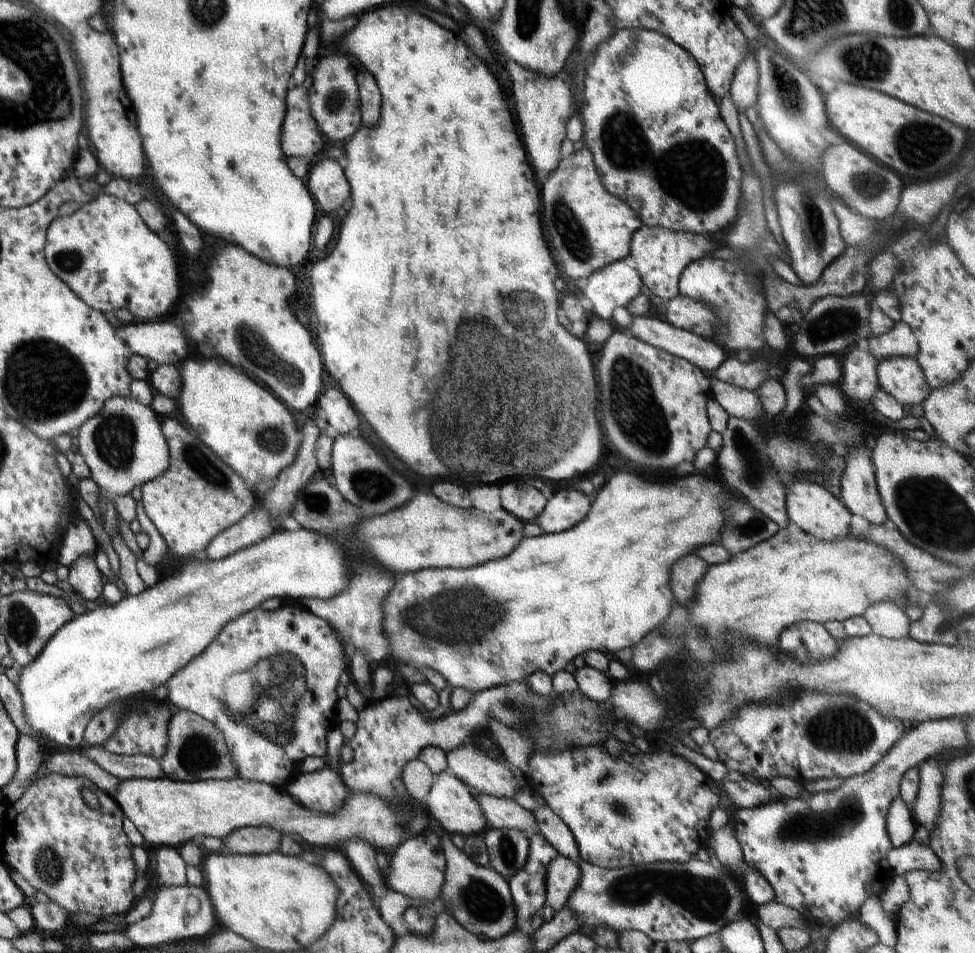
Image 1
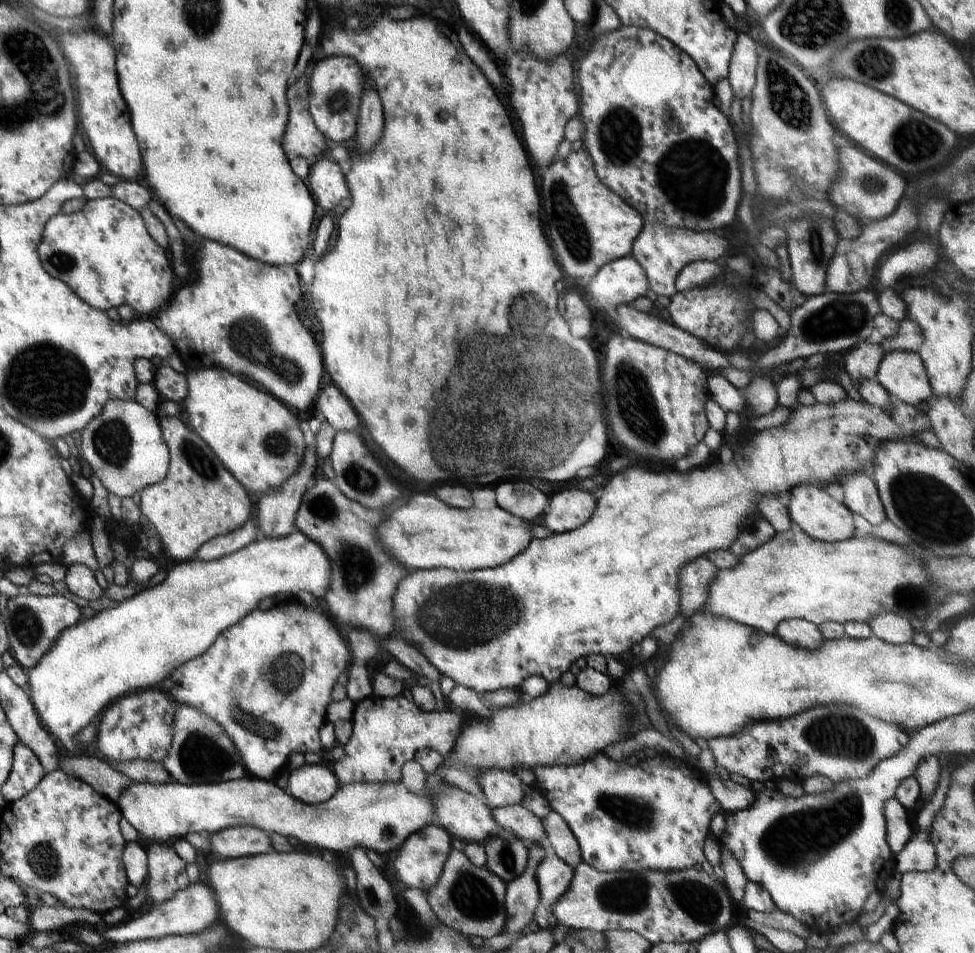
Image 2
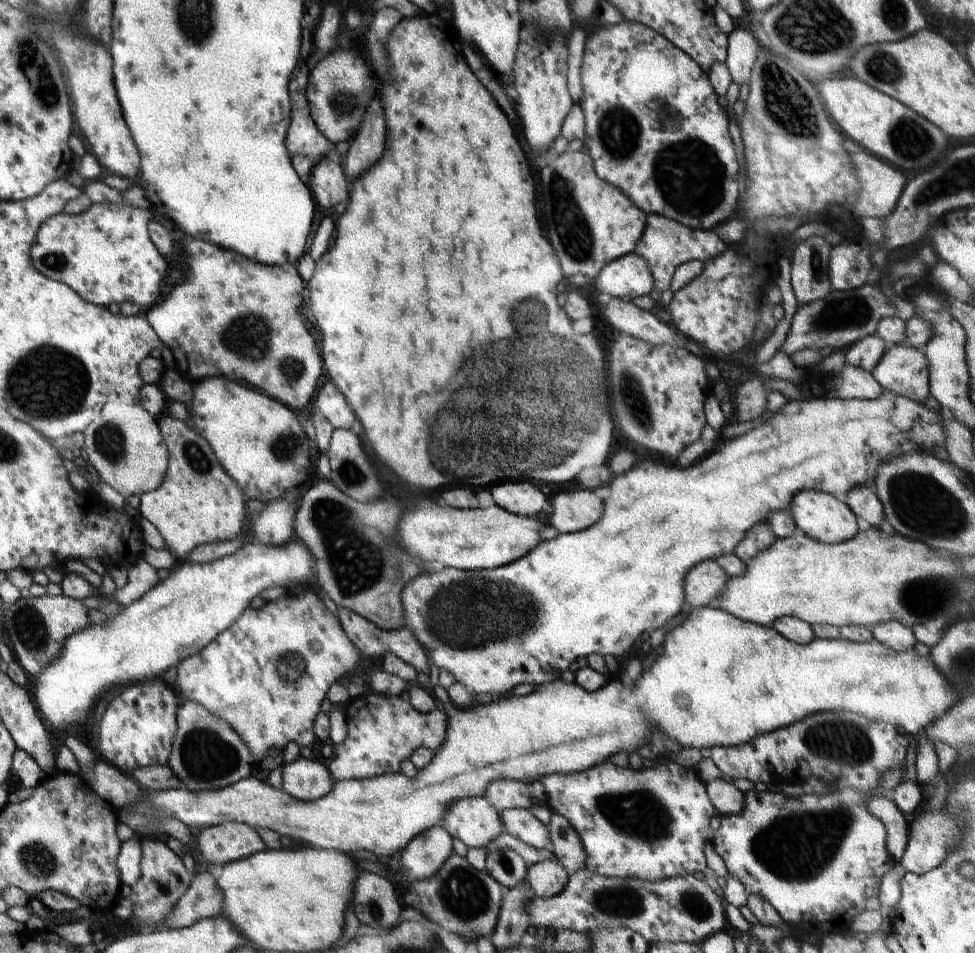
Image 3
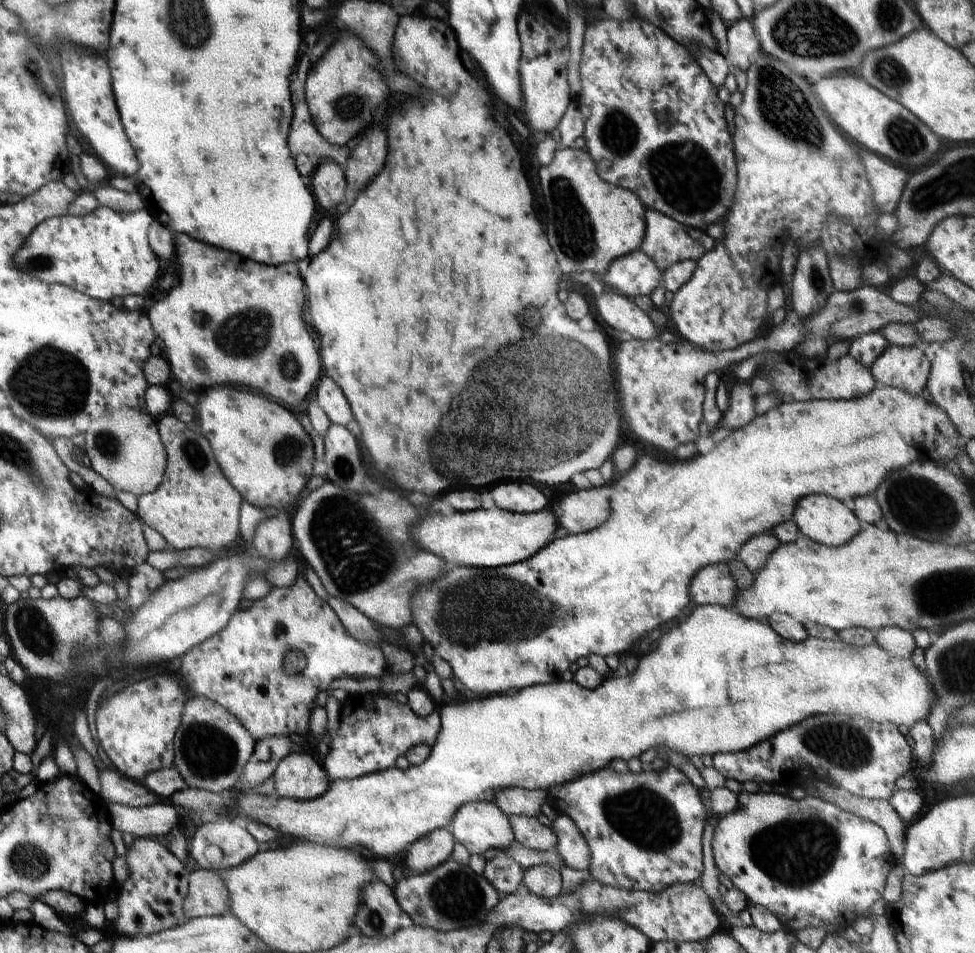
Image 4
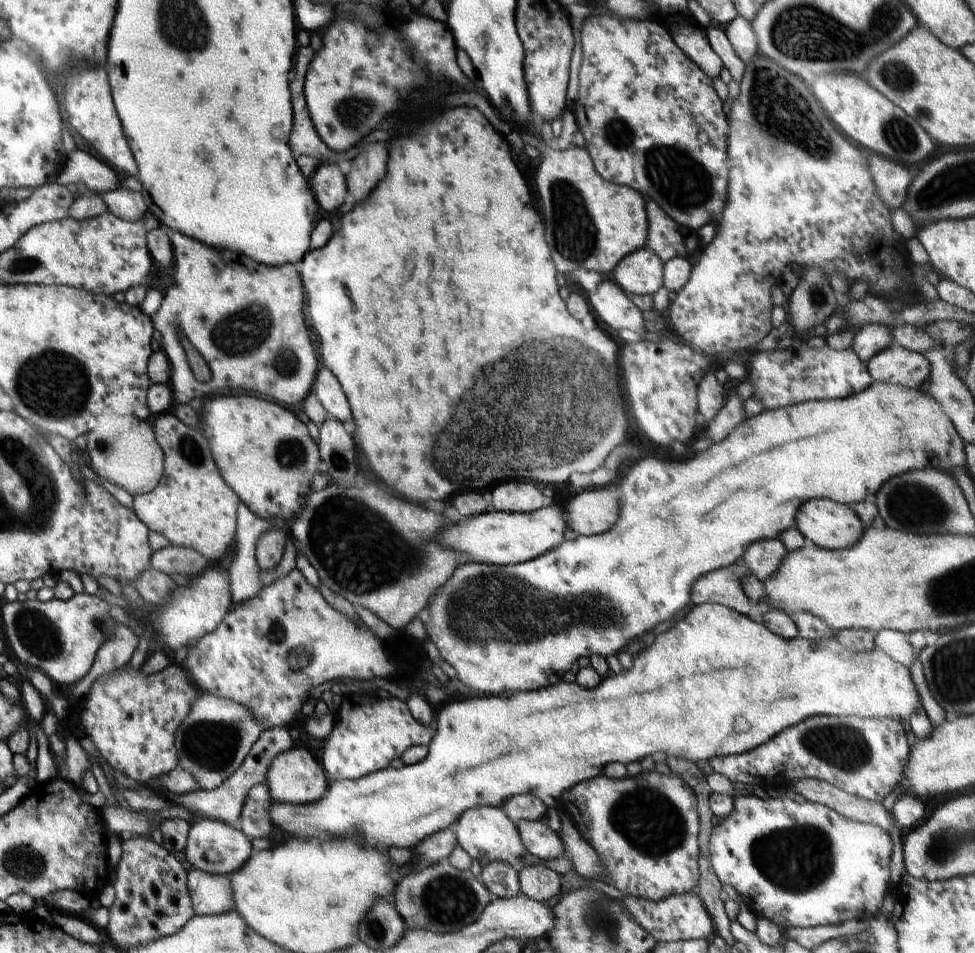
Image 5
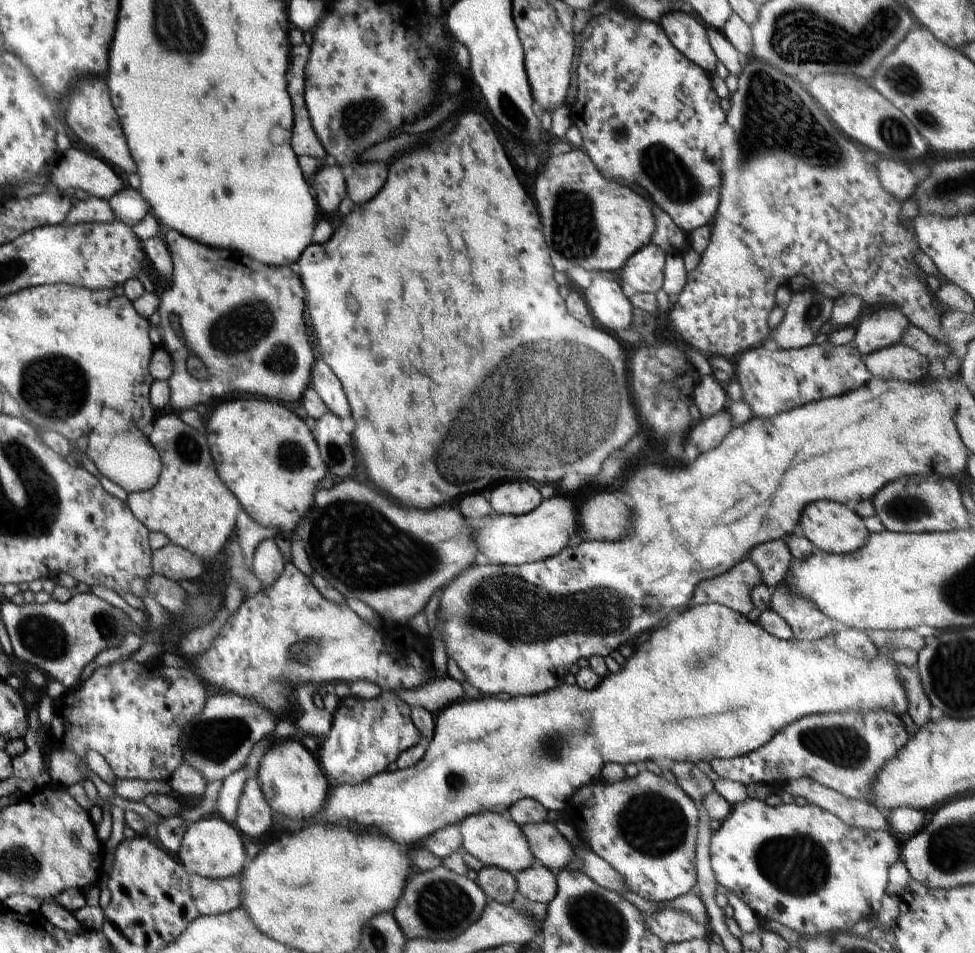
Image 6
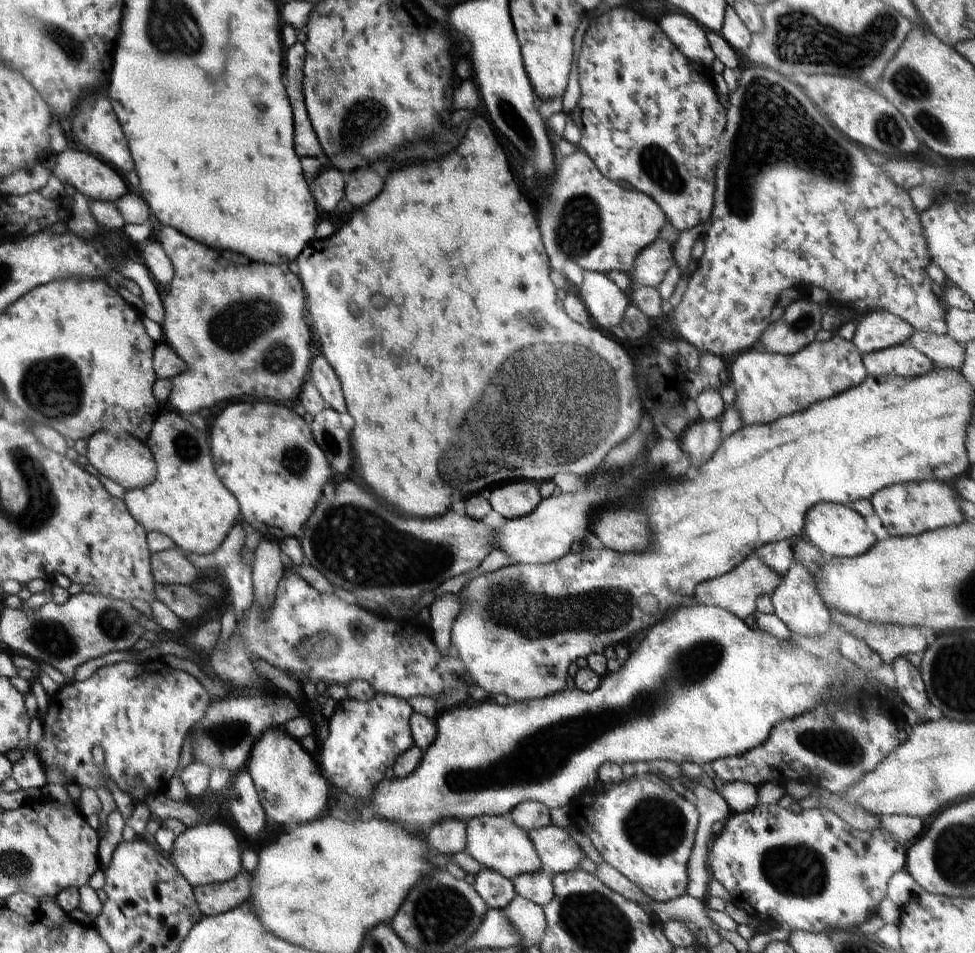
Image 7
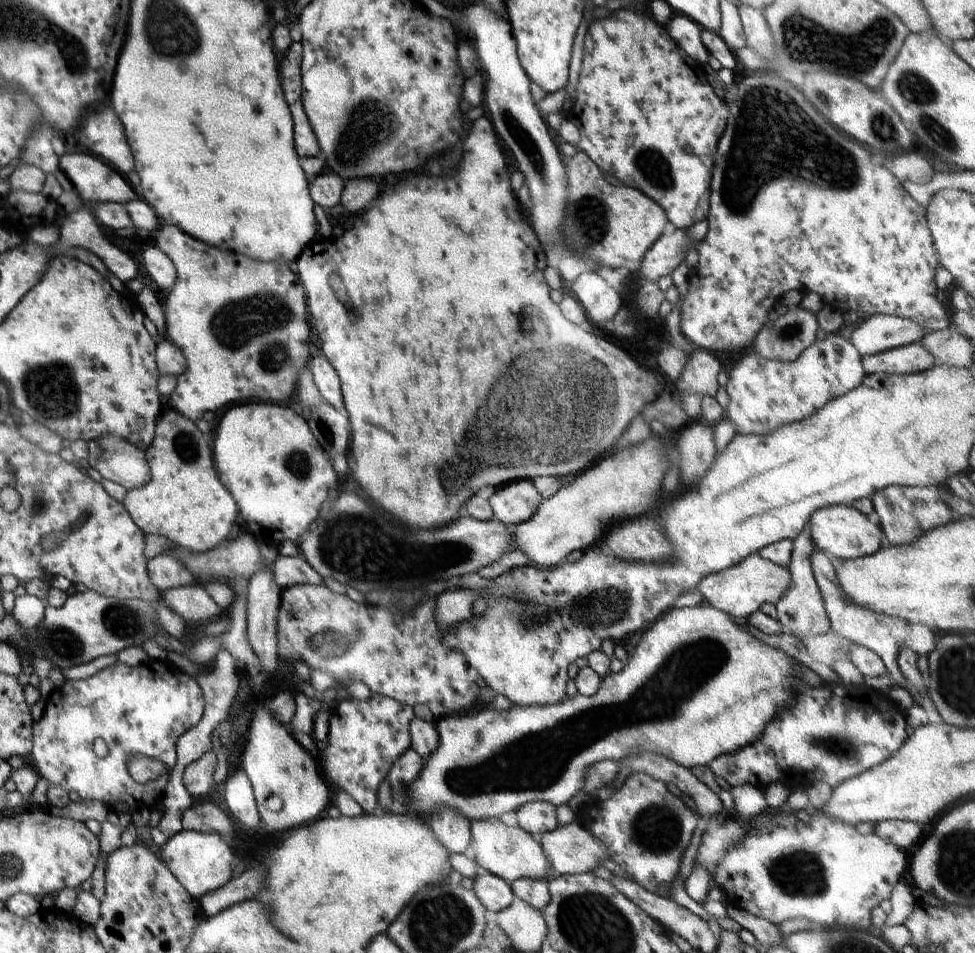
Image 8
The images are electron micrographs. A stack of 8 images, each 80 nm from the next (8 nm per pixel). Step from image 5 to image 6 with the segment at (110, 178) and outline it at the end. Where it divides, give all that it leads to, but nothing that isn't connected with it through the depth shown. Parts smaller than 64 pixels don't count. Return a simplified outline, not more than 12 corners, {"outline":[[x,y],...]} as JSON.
{"outline":[[78,148],[61,153],[50,173],[107,201],[124,188],[105,160]]}

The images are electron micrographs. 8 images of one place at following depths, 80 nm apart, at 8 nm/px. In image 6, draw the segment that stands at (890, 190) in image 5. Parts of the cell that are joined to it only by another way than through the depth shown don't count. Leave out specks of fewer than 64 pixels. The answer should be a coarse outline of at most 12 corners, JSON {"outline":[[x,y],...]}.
{"outline":[[907,162],[874,163],[882,186],[901,203],[912,197],[918,178]]}

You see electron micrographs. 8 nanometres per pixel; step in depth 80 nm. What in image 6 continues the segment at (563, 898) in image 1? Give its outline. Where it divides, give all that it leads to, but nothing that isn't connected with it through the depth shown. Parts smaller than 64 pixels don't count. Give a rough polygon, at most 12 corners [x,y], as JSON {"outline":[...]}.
{"outline":[[535,866],[514,873],[518,892],[548,905],[556,898],[556,877]]}

